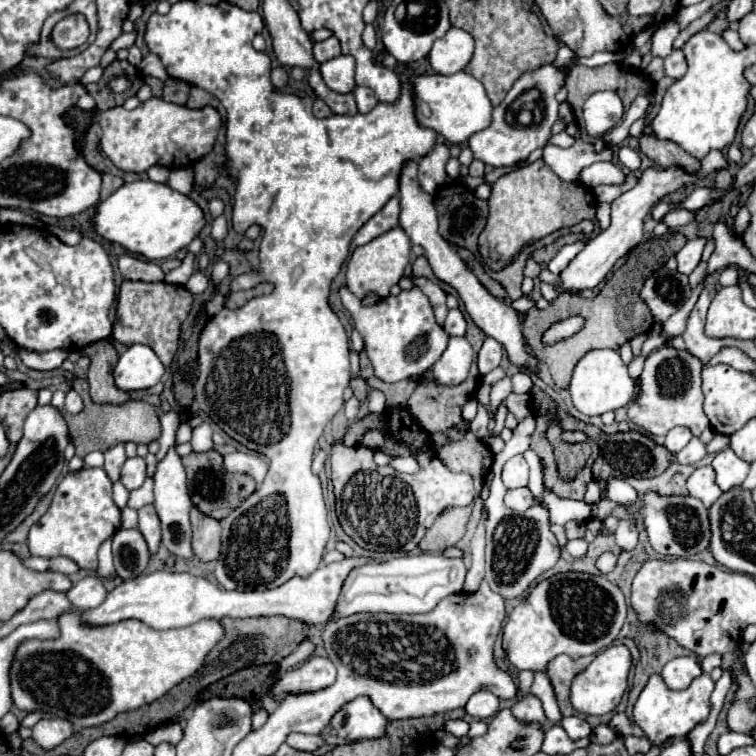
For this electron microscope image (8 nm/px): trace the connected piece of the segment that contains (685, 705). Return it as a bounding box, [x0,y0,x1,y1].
[634,673,716,747]

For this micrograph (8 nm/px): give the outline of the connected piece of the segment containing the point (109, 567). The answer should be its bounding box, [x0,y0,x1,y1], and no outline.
[98,537,115,577]

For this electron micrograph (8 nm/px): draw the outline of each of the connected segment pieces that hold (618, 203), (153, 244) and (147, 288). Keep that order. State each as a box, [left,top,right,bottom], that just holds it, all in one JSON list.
[[558,151,726,292],[94,179,206,259],[112,281,192,367]]

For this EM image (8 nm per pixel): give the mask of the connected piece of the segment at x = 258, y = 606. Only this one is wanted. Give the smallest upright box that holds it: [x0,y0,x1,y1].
[82,557,372,629]

